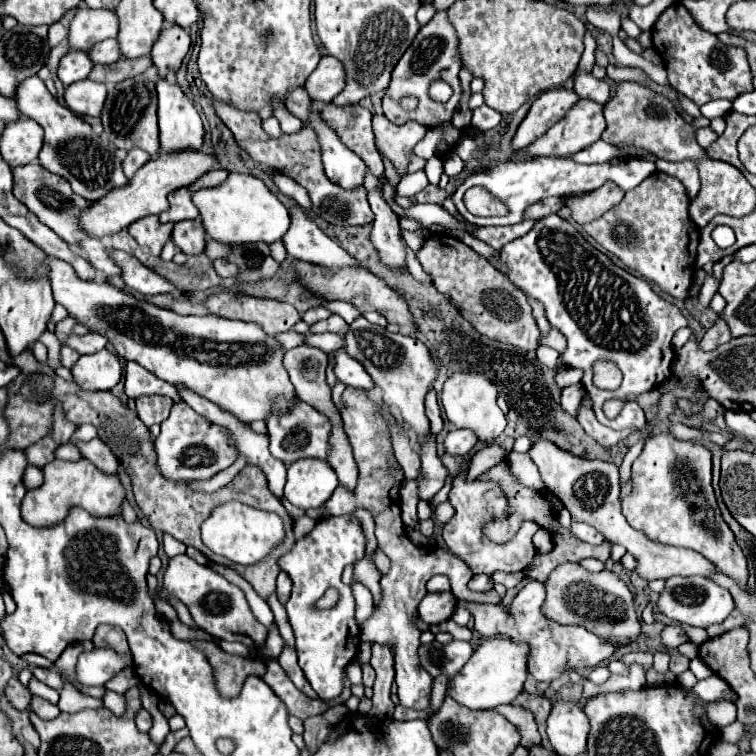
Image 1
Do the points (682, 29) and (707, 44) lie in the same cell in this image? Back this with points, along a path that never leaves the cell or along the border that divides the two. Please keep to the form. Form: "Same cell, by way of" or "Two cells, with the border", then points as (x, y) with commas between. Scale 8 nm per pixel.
Same cell, by way of (695, 32)

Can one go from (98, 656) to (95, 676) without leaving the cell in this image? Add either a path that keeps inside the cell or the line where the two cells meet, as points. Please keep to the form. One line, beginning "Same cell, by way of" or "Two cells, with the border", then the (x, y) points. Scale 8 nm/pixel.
Same cell, by way of (95, 666)

